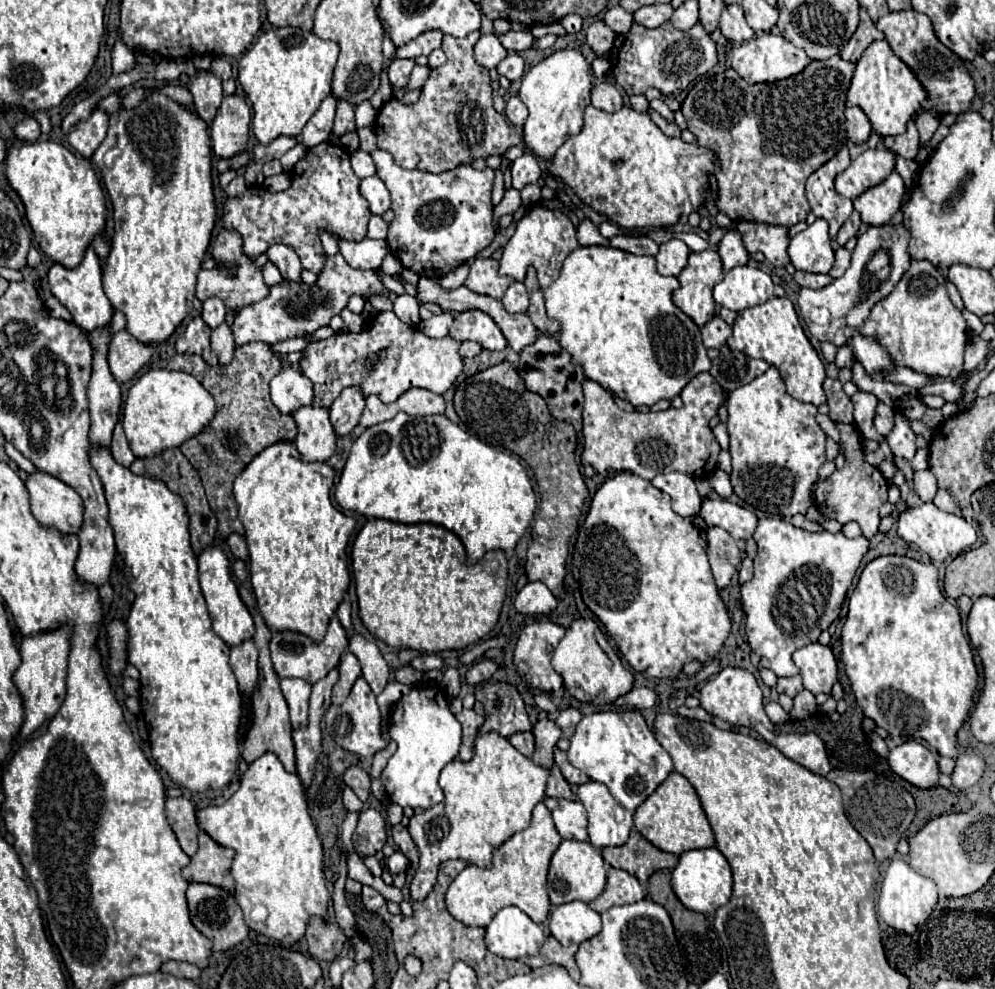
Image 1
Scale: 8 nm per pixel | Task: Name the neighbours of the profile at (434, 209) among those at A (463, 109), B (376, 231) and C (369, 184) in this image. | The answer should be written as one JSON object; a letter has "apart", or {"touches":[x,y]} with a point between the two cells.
{"A":{"touches":[419,168]},"B":{"touches":[387,228]},"C":{"touches":[388,190]}}

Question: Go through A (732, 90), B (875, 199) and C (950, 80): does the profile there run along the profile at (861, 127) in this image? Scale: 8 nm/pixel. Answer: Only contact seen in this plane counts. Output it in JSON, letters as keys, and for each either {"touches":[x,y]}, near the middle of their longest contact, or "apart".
{"A":{"touches":[845,122]},"B":"apart","C":"apart"}

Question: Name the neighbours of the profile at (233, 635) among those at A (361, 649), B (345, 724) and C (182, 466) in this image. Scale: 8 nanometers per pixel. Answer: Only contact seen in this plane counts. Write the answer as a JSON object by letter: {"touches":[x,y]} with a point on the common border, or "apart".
{"A":"apart","B":"apart","C":{"touches":[203,549]}}

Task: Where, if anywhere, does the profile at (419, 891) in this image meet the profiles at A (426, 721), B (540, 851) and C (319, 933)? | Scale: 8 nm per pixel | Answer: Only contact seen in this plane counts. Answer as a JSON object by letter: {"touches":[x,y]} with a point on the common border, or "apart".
{"A":{"touches":[440,785]},"B":{"touches":[506,840]},"C":"apart"}

